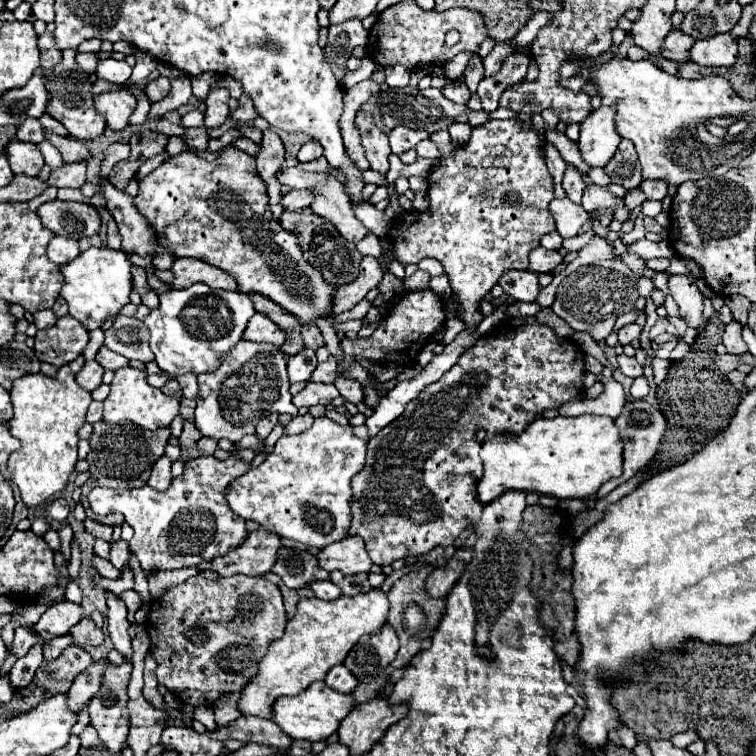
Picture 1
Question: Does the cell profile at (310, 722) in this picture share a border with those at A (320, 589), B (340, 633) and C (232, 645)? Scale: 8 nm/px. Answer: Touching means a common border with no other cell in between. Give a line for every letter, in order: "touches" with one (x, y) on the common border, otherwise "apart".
A: apart
B: touches (292, 695)
C: apart

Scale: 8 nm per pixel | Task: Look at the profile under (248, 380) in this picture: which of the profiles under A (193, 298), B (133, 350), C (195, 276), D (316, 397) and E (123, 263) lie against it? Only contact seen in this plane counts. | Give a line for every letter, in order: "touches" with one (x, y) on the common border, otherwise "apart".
A: touches (222, 359)
B: apart
C: apart
D: touches (293, 402)
E: apart

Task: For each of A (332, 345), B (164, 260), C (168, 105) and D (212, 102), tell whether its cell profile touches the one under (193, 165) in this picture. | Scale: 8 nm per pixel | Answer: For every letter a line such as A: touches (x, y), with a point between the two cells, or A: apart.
A: touches (323, 318)
B: touches (168, 250)
C: apart
D: apart

